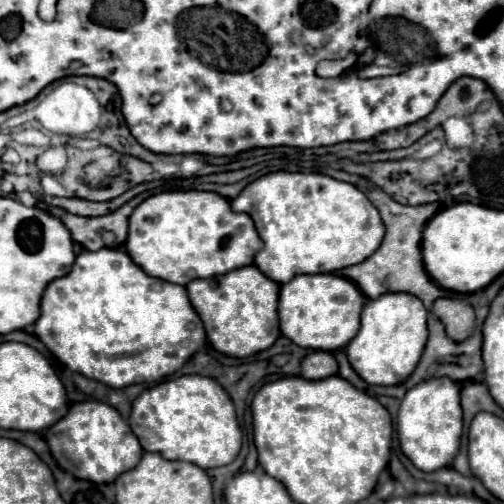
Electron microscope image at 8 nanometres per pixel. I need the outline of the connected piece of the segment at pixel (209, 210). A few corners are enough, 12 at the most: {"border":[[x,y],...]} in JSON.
{"border":[[160,192],[134,208],[126,252],[186,286],[264,248],[224,196]]}

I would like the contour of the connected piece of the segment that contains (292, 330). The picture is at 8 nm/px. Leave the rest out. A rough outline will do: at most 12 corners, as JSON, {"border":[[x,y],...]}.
{"border":[[336,274],[280,288],[280,330],[334,352],[358,334],[364,294]]}

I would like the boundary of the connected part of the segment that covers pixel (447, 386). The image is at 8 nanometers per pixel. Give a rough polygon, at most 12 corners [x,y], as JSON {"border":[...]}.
{"border":[[430,378],[406,392],[396,432],[422,472],[452,464],[460,388]]}

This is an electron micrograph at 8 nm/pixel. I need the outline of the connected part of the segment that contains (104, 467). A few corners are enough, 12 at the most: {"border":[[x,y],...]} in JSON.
{"border":[[72,404],[46,430],[74,478],[114,482],[142,456],[116,408]]}

